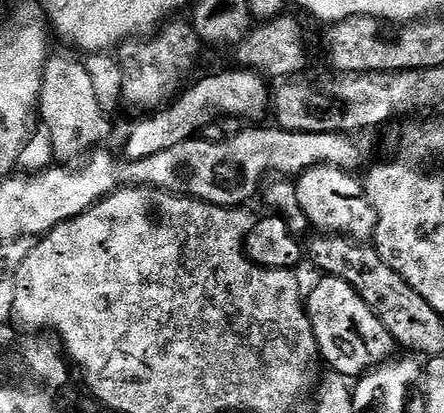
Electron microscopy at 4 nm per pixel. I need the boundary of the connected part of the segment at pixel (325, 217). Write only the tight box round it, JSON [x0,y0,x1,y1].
[294,168,375,242]

